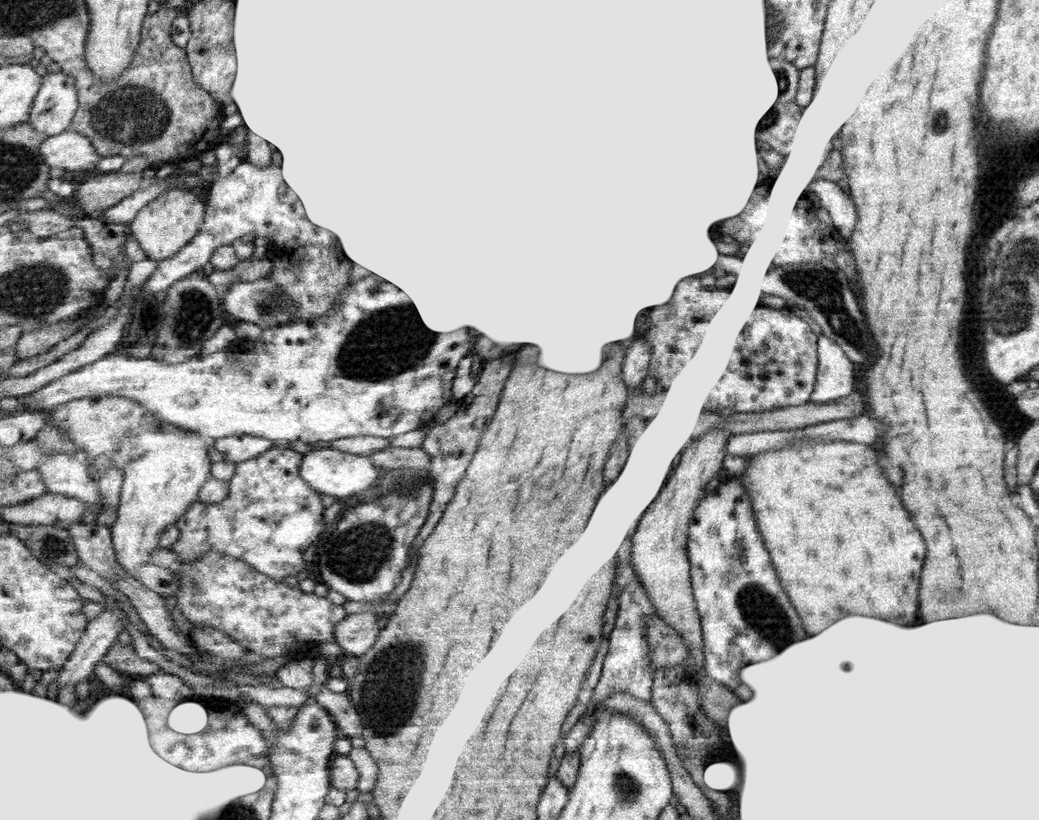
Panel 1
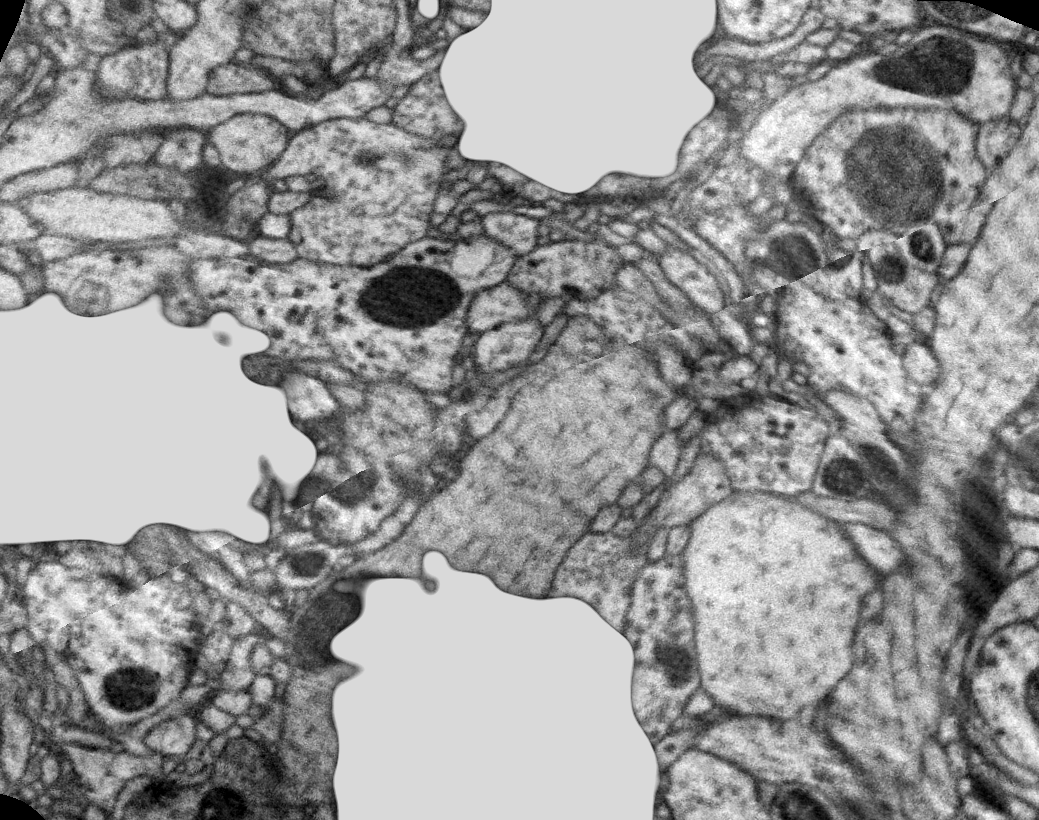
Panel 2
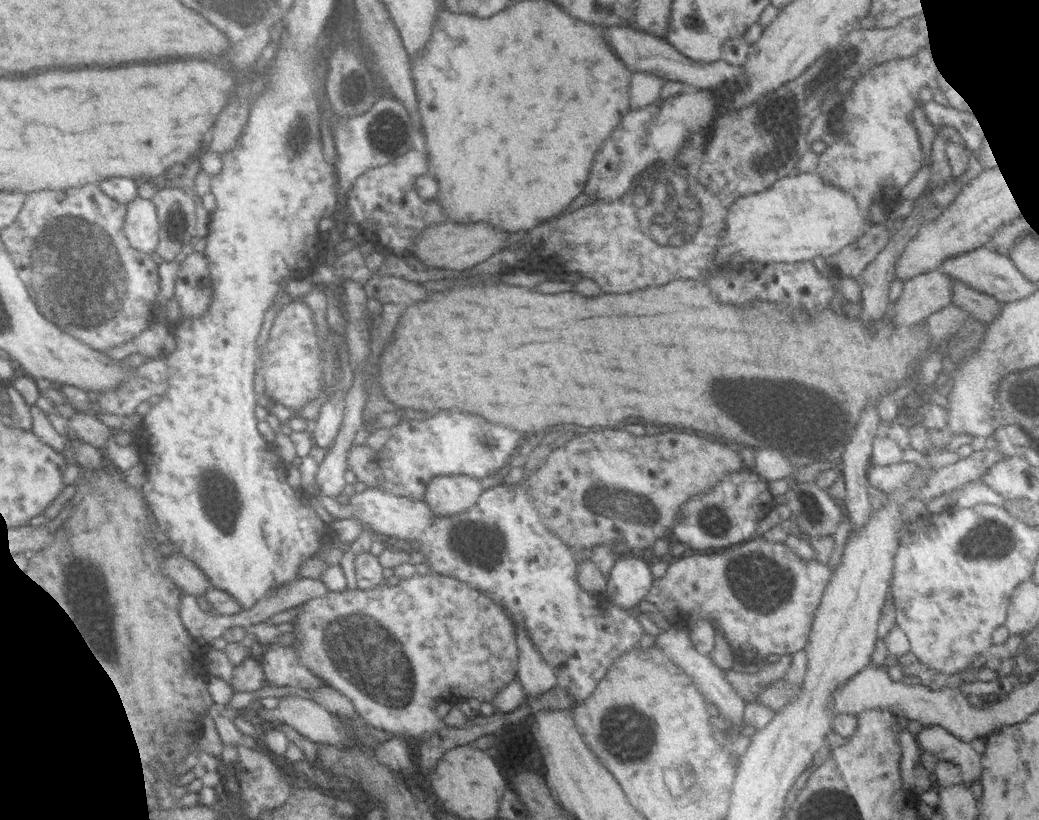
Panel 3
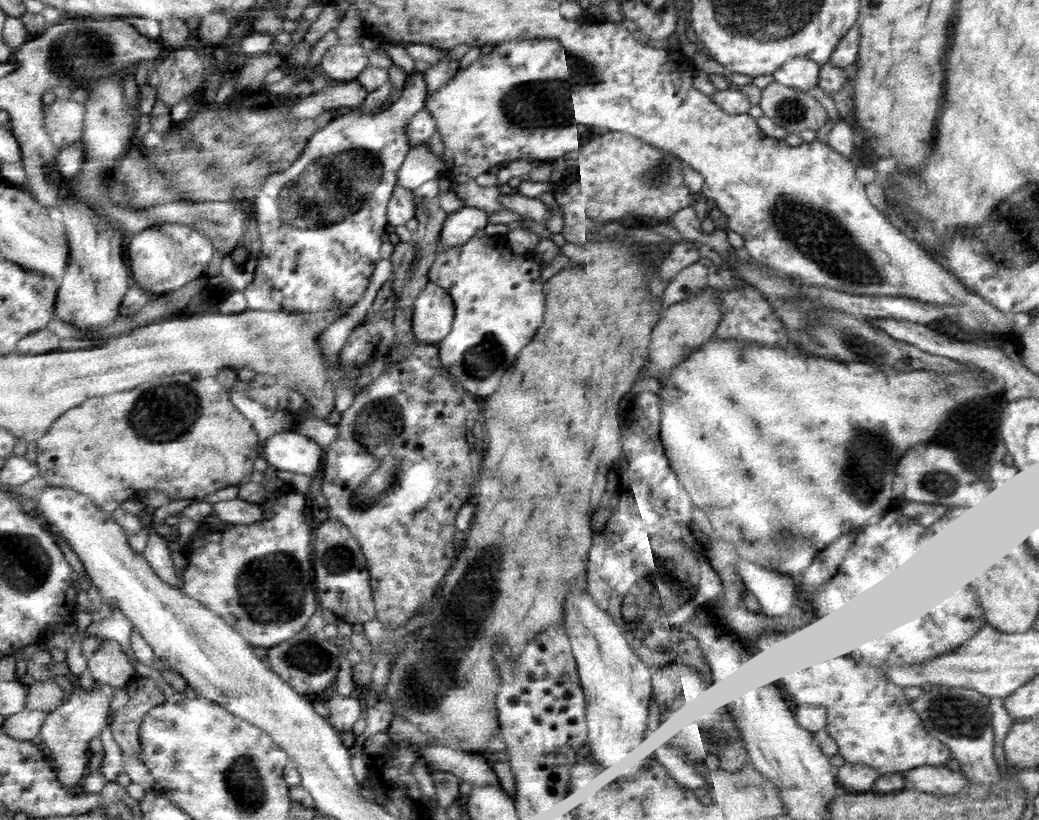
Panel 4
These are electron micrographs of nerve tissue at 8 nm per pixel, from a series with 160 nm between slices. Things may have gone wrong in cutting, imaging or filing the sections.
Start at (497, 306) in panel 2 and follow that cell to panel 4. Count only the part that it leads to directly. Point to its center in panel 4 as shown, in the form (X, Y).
(433, 313)

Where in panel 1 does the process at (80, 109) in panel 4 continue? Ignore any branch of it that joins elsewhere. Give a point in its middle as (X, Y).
(54, 113)

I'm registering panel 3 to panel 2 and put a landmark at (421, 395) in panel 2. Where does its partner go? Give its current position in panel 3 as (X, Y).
(560, 479)

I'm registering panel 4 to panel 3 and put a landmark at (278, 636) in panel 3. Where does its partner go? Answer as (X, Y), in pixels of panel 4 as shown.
(372, 118)

